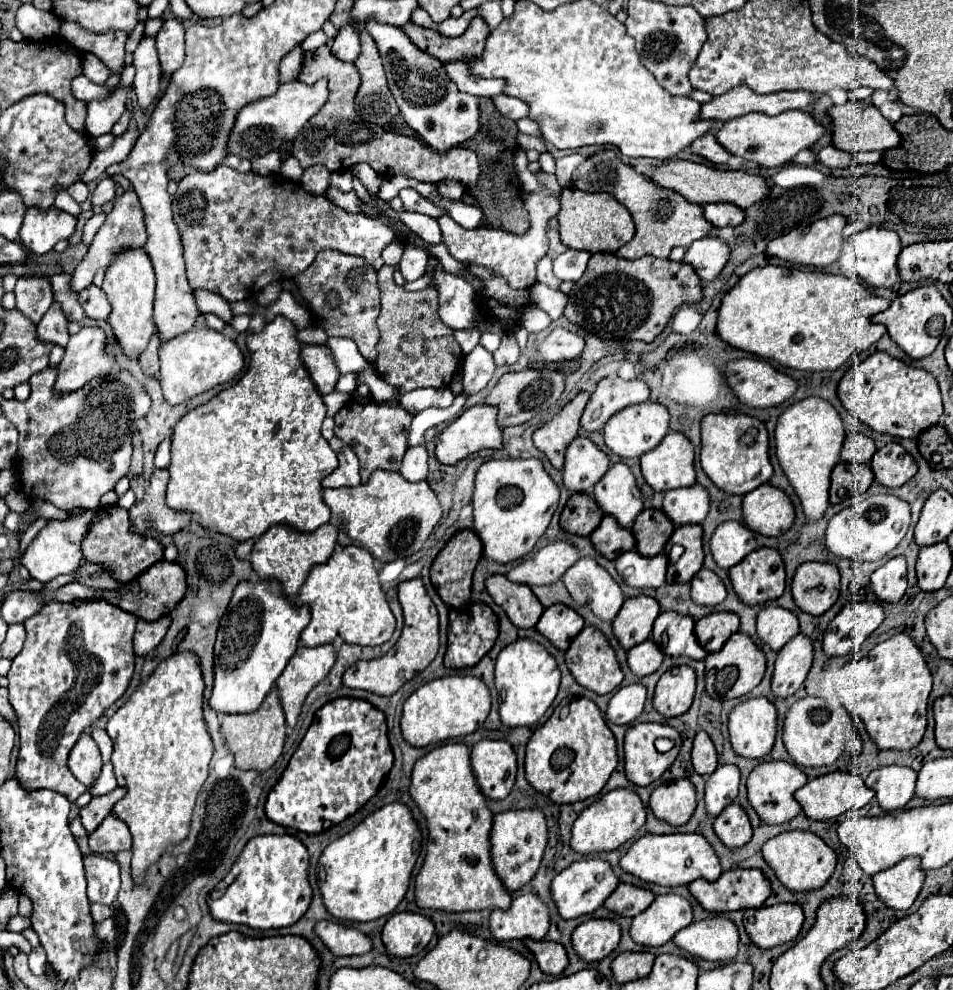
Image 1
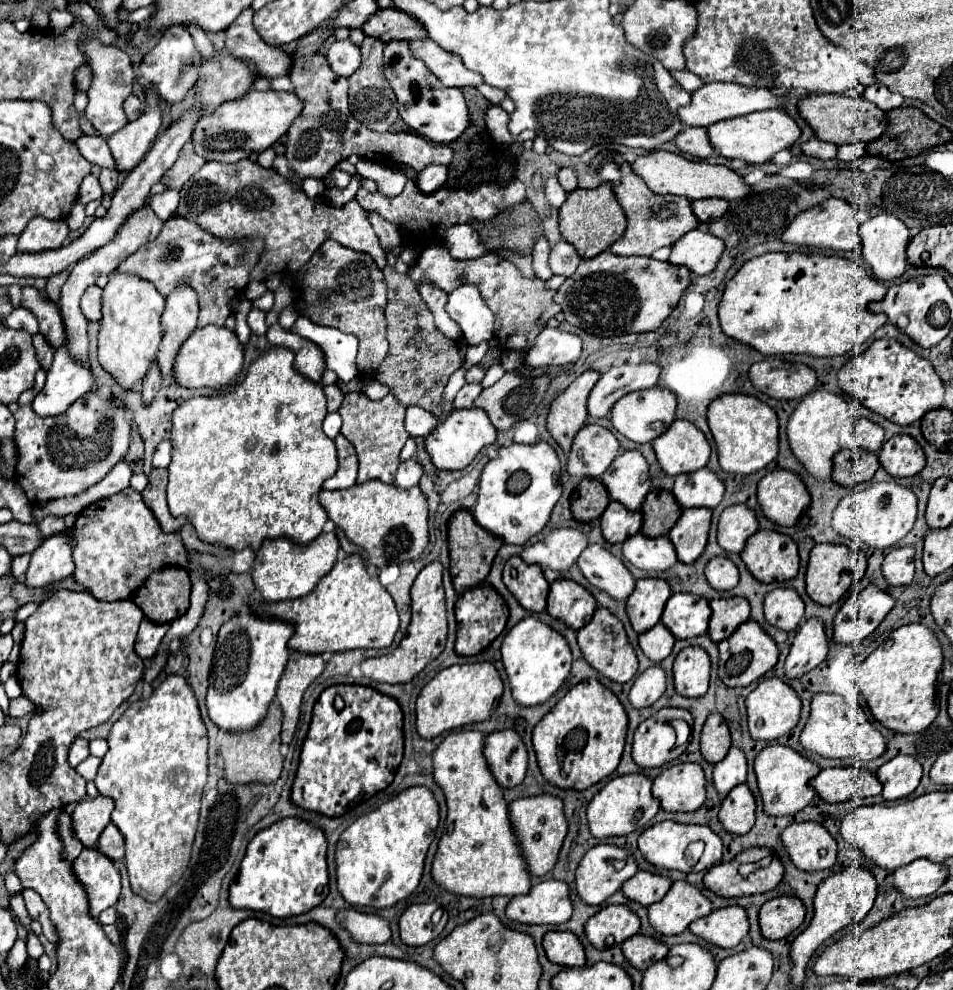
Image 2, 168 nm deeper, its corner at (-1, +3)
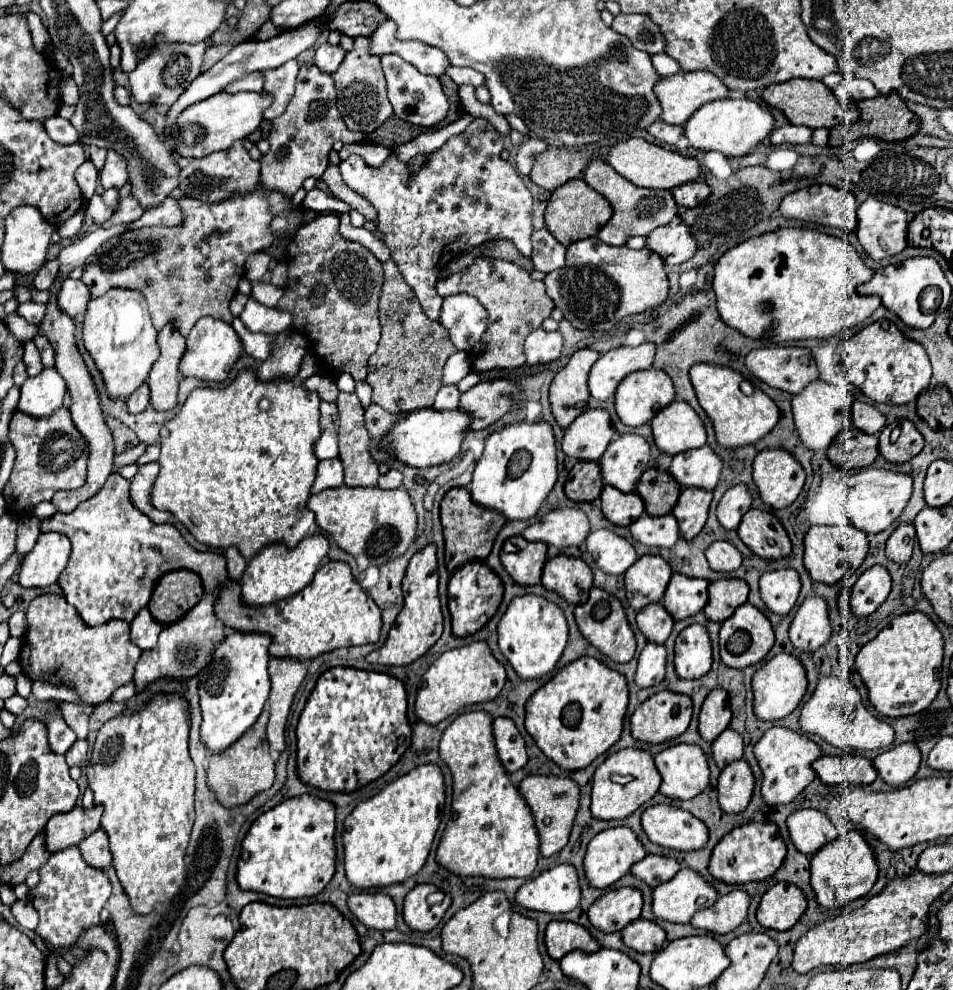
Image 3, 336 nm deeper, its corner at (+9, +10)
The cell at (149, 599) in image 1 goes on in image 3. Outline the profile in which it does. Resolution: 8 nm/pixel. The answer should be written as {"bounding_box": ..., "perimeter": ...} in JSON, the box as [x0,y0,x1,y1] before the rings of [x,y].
{"bounding_box":[149,570,203,624],"perimeter":[[[175,570],[165,574],[151,596],[149,610],[161,624],[173,624],[181,620],[203,596],[203,584],[199,574],[189,570]]]}

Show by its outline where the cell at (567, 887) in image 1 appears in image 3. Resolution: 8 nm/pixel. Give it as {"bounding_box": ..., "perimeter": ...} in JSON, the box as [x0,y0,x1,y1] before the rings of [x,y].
{"bounding_box":[585,826,647,888],"perimeter":[[[617,826],[617,828],[607,828],[603,832],[599,832],[587,846],[587,854],[585,854],[585,872],[587,872],[587,880],[591,886],[595,888],[609,888],[611,884],[615,884],[619,878],[623,878],[631,866],[639,860],[643,860],[647,856],[643,844],[639,842],[639,838],[635,836],[635,832],[627,826]]]}

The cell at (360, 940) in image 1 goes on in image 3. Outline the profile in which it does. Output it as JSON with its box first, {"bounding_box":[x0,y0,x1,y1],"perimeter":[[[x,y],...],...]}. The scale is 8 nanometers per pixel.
{"bounding_box":[349,894,397,930],"perimeter":[[[353,894],[349,896],[349,908],[369,928],[393,930],[397,926],[397,908],[389,894]]]}

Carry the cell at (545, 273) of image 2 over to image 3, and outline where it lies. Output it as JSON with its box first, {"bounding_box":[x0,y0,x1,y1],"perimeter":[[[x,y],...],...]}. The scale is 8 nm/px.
{"bounding_box":[339,128,531,320],"perimeter":[[[483,128],[471,136],[449,138],[417,170],[397,160],[393,152],[377,168],[367,166],[357,154],[339,164],[345,184],[377,210],[377,228],[389,244],[391,258],[431,320],[439,320],[443,302],[435,288],[437,278],[462,252],[491,240],[513,240],[523,256],[531,256],[531,192],[515,168],[501,158],[501,150],[503,136],[495,128]]]}

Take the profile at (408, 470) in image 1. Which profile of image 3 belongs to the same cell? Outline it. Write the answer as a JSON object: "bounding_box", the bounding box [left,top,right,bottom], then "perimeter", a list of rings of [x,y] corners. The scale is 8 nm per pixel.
{"bounding_box":[379,470,401,490],"perimeter":[[[389,470],[387,474],[383,474],[381,478],[379,478],[379,488],[383,488],[383,490],[393,490],[393,488],[399,488],[401,486],[401,472],[397,472],[397,470]]]}

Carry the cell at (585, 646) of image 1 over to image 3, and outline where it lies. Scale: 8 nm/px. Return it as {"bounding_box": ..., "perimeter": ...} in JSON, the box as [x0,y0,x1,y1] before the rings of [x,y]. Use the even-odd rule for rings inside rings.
{"bounding_box":[575,588,635,662],"perimeter":[[[591,588],[587,602],[579,604],[575,608],[575,620],[581,630],[581,634],[597,646],[603,654],[607,654],[615,662],[629,662],[635,656],[635,636],[629,628],[625,610],[621,606],[621,600],[613,594],[607,594],[601,588]],[[599,600],[609,600],[611,604],[611,614],[605,620],[595,620],[591,616],[591,608]]]}

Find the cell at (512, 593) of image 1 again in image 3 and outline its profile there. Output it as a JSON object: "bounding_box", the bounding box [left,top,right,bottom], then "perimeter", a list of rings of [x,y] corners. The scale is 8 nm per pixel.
{"bounding_box":[501,536,547,586],"perimeter":[[[513,536],[511,542],[521,550],[517,554],[501,552],[501,562],[505,570],[517,580],[517,584],[533,586],[541,580],[543,564],[547,560],[547,544],[543,542],[529,542],[523,536]]]}

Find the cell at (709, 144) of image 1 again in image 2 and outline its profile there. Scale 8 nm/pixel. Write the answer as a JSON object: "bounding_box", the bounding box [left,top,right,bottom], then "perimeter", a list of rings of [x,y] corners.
{"bounding_box":[675,127,715,159],"perimeter":[[[685,127],[685,131],[677,135],[675,143],[683,153],[689,153],[699,159],[707,159],[715,155],[715,149],[711,147],[705,127]]]}

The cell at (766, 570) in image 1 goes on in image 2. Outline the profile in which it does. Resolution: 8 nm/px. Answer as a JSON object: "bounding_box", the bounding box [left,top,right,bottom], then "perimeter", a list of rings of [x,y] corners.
{"bounding_box":[741,531,799,583],"perimeter":[[[757,531],[751,535],[741,559],[759,583],[789,581],[799,569],[799,555],[793,539],[777,531]]]}

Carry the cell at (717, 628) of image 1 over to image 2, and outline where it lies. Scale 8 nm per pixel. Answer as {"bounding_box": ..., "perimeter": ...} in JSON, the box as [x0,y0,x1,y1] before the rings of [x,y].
{"bounding_box":[709,597,749,643],"perimeter":[[[731,597],[731,599],[713,599],[711,603],[711,619],[709,619],[709,637],[713,643],[727,639],[741,623],[749,619],[749,603],[747,599]]]}

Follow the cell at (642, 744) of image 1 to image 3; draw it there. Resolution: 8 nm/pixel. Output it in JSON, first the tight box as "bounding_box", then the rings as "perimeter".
{"bounding_box":[631,690,691,744],"perimeter":[[[671,690],[649,696],[631,716],[631,734],[635,740],[661,744],[681,736],[691,722],[691,698]]]}

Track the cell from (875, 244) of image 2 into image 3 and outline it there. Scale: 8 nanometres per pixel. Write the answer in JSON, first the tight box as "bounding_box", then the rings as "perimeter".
{"bounding_box":[857,198,907,260],"perimeter":[[[867,198],[857,210],[857,238],[873,260],[903,252],[907,246],[907,212],[899,206]]]}

